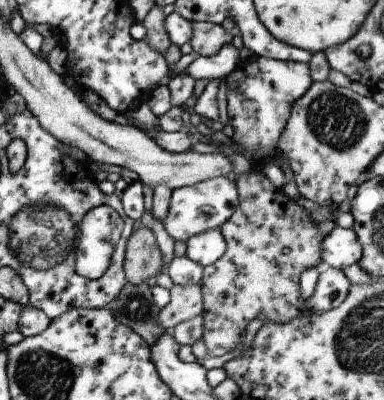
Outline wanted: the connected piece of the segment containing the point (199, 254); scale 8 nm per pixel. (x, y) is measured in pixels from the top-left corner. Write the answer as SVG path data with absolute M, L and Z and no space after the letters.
M221 228L203 231L193 235L185 242L187 243L187 252L185 254L193 262L201 263L203 267L218 261L227 248Z

